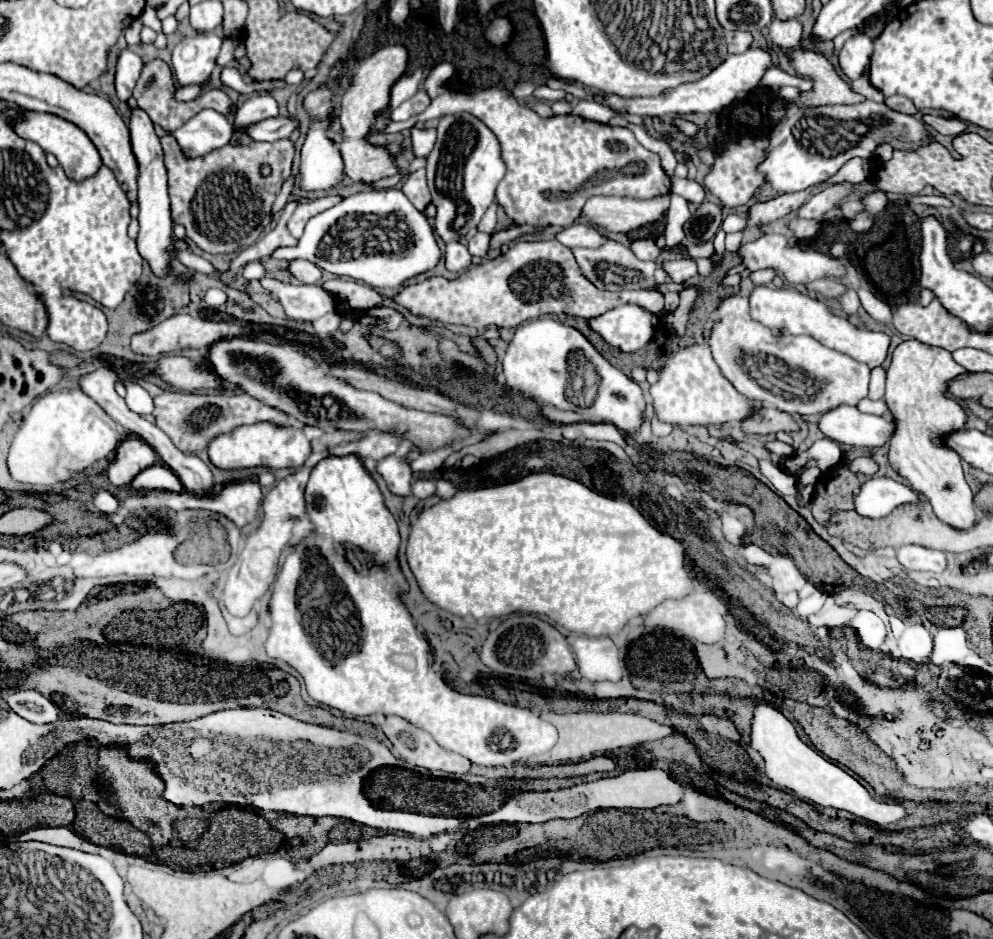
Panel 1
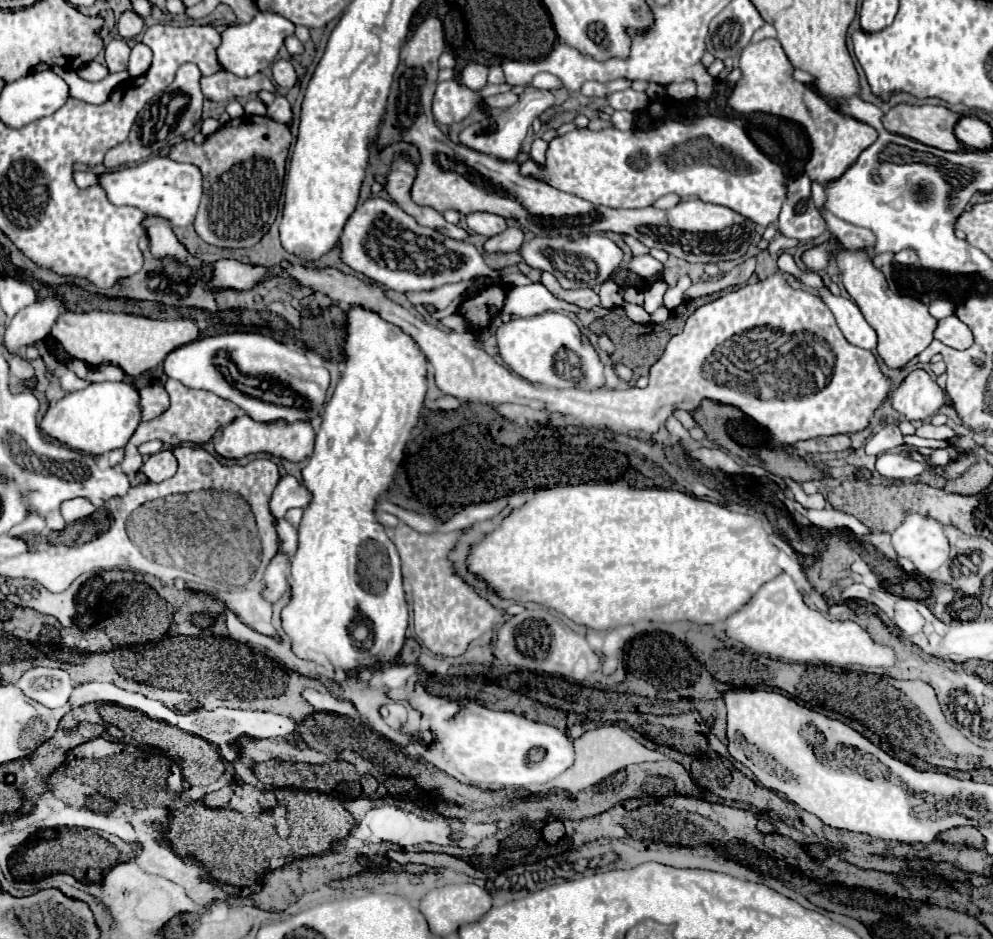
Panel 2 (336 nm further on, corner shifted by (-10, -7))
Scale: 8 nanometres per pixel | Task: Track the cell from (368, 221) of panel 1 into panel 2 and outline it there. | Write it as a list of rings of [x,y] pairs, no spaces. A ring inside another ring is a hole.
[[[368,198],[348,218],[342,238],[342,260],[358,272],[364,272],[372,280],[396,290],[396,292],[420,292],[434,290],[444,284],[464,282],[472,276],[494,276],[480,252],[460,240],[452,240],[430,228],[422,228],[412,216],[402,212],[394,202],[384,198]]]

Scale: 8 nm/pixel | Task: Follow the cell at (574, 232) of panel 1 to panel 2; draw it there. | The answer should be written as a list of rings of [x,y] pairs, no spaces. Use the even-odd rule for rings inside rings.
[[[472,212],[466,216],[466,224],[470,230],[490,238],[496,236],[498,232],[506,230],[506,220],[502,216],[496,214],[488,214],[488,212]]]

